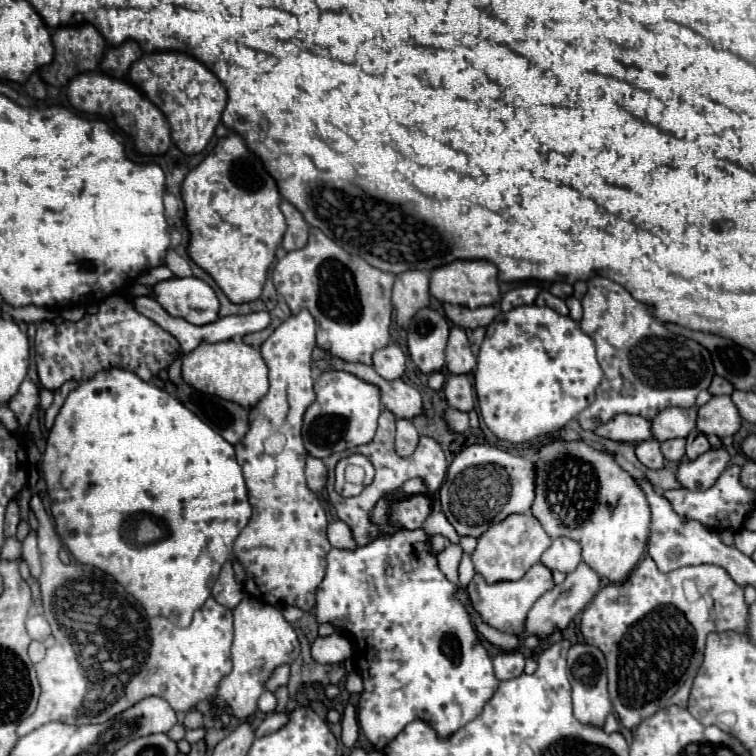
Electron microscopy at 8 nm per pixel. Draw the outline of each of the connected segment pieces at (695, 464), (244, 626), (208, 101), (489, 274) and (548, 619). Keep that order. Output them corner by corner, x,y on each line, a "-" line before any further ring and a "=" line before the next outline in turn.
710,449
694,461
682,461
676,469
676,479
686,489
708,489
716,483
728,463
730,455
726,449
=
246,597
232,613
234,613
234,645
232,645
234,669
230,671
230,675
222,679
214,705
216,707
230,705
238,719
248,719
256,713
256,701
264,691
262,681
266,683
266,679
276,667
290,665
300,655
300,641
294,627
282,617
280,609
268,603
=
180,51
144,53
130,67
128,79
166,115
172,129
172,141
182,153
194,155
204,151
228,101
226,87
204,63
=
474,259
474,261
454,261
442,267
432,269
430,273
430,295
436,297
440,303
462,305
468,309
478,309
484,305
494,305
500,299
498,289
498,271
490,261
=
584,561
572,571
566,575
564,583
560,585
554,585
550,591
546,591
536,603
534,607
528,611
528,617
524,621
524,631
518,635
520,639
526,639
530,635
536,635
538,639
546,639
550,637
552,633
556,631
564,631
572,619
594,599
594,595
598,593
600,589
600,577
596,575
594,569
590,569

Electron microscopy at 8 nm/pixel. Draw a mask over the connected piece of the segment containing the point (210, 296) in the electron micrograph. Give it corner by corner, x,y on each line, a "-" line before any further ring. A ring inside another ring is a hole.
174,277
166,283
158,283
154,287
158,303
170,311
170,315
178,315
190,323
212,323
218,319
220,301
214,289
196,277

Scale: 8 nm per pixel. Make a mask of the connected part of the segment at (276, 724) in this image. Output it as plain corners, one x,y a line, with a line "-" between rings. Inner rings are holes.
282,711
282,713
270,713
270,715
266,715
266,719
256,727
256,737
274,733
274,731
278,731
280,727
284,727
286,723
288,723
288,711

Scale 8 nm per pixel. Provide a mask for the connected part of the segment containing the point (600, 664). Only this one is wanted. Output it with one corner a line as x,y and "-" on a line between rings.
576,643
568,649
568,677
572,683
572,701
574,701
574,717
582,723
594,723
596,727
604,725
606,715
612,711
612,703
606,687
606,661
598,647

